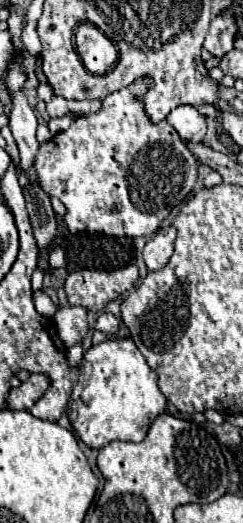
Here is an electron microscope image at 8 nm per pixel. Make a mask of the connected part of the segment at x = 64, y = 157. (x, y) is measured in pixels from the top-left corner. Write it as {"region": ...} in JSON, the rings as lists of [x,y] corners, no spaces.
{"region":[[[137,79],[133,87],[111,93],[99,113],[77,117],[69,129],[61,131],[39,149],[35,167],[41,187],[65,205],[65,223],[71,233],[97,231],[111,237],[147,237],[153,235],[169,211],[191,193],[199,163],[167,121],[153,125],[145,119],[145,111],[139,103],[145,87],[149,87],[149,79]]]}

